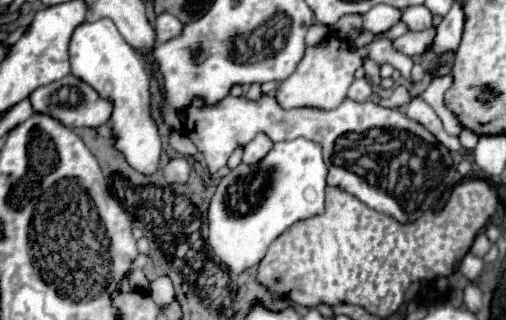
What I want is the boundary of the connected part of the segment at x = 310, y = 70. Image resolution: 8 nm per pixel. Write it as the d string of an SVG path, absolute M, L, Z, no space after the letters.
M332 31L320 45L306 47L306 53L304 53L300 65L288 79L278 83L274 97L282 109L292 109L292 107L336 109L346 99L346 91L348 91L350 83L354 81L354 73L356 73L356 69L360 69L364 65L366 59L376 61L378 67L384 63L390 63L394 69L398 69L402 73L402 77L410 79L412 59L394 49L394 39L386 37L384 33L378 33L378 35L374 35L374 39L368 45L356 49L350 45L350 41L340 39Z

